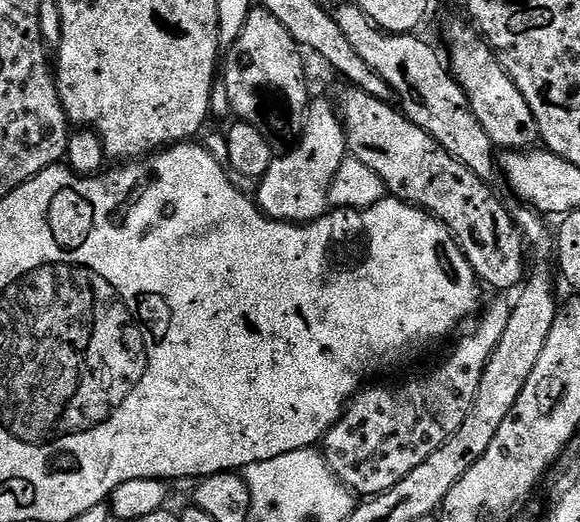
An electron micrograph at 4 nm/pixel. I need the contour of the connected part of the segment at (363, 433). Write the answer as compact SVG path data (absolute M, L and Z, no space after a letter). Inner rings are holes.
M494 301L484 309L481 310L482 318L481 313L477 318L478 326L459 339L458 346L451 351L450 358L439 369L432 370L427 377L422 377L419 381L410 381L407 385L396 386L395 389L385 389L382 385L375 389L363 388L346 402L341 419L322 438L320 452L339 483L346 486L351 493L363 493L361 496L369 499L388 492L392 487L396 487L396 483L400 483L400 479L404 479L404 475L416 471L416 467L420 467L420 463L424 463L424 459L428 459L428 455L437 451L460 427L474 401L480 375L500 335L504 335L504 327L508 327L510 305L507 302Z

